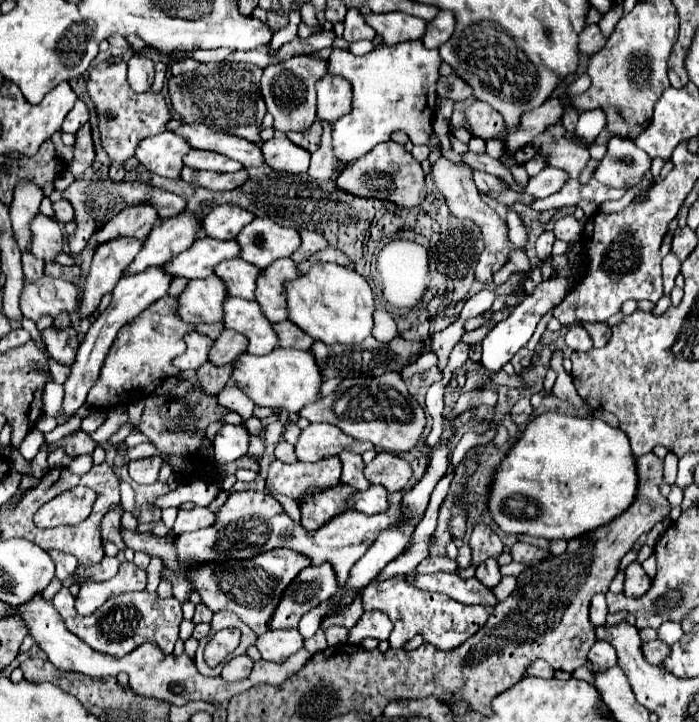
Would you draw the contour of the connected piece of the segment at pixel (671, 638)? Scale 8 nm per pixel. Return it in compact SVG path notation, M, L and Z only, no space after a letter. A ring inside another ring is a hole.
M665 621L659 625L657 629L657 637L667 643L667 645L673 645L677 643L681 637L683 637L683 629L677 625L677 621Z

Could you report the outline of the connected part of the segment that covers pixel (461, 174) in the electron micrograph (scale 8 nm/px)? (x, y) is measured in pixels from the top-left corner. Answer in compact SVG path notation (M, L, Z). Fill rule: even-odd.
M439 157L437 163L433 165L433 181L435 181L435 187L439 187L439 191L445 195L447 205L451 207L451 213L455 217L471 219L475 225L479 225L479 229L483 233L485 249L479 255L479 263L477 263L477 269L475 269L475 279L479 283L491 283L493 273L499 271L509 259L509 227L507 227L507 223L487 203L483 203L479 199L479 191L473 183L469 165L453 165L449 159Z

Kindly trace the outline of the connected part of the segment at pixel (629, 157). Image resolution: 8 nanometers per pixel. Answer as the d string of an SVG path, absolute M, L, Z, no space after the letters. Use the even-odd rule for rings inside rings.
M613 137L605 159L595 169L595 179L609 187L633 187L651 167L651 157L631 139Z

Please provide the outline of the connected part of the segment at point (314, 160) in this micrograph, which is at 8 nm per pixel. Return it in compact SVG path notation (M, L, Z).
M323 123L323 141L321 141L321 149L317 149L317 153L311 155L311 167L309 167L309 177L311 179L335 179L335 161L333 161L333 151L329 145L329 133L331 133L331 125Z

